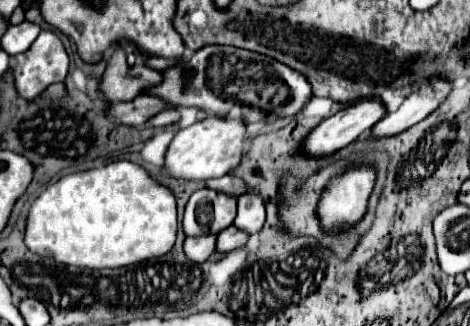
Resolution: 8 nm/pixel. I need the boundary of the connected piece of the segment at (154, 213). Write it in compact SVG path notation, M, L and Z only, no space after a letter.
M122 160L76 172L48 186L32 204L26 246L60 264L102 270L158 258L174 248L178 230L176 198L142 166Z

